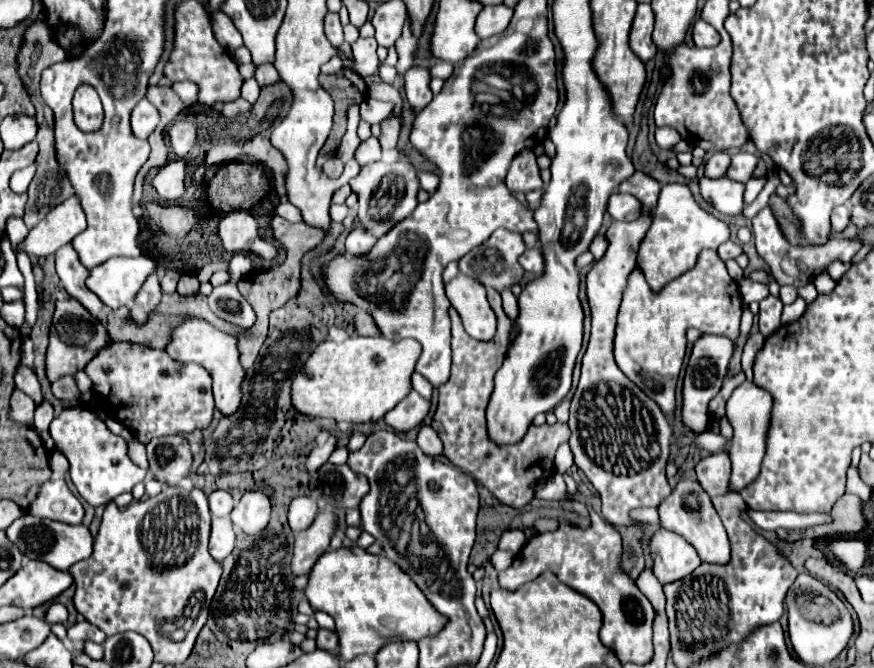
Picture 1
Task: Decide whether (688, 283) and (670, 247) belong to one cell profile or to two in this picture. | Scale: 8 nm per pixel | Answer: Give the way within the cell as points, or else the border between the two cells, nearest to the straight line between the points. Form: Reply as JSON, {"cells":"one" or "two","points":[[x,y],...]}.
{"cells":"two","points":[[661,291],[670,281],[676,280],[678,277],[681,277],[681,274],[695,268],[696,263],[699,262],[700,253],[703,250]]}

